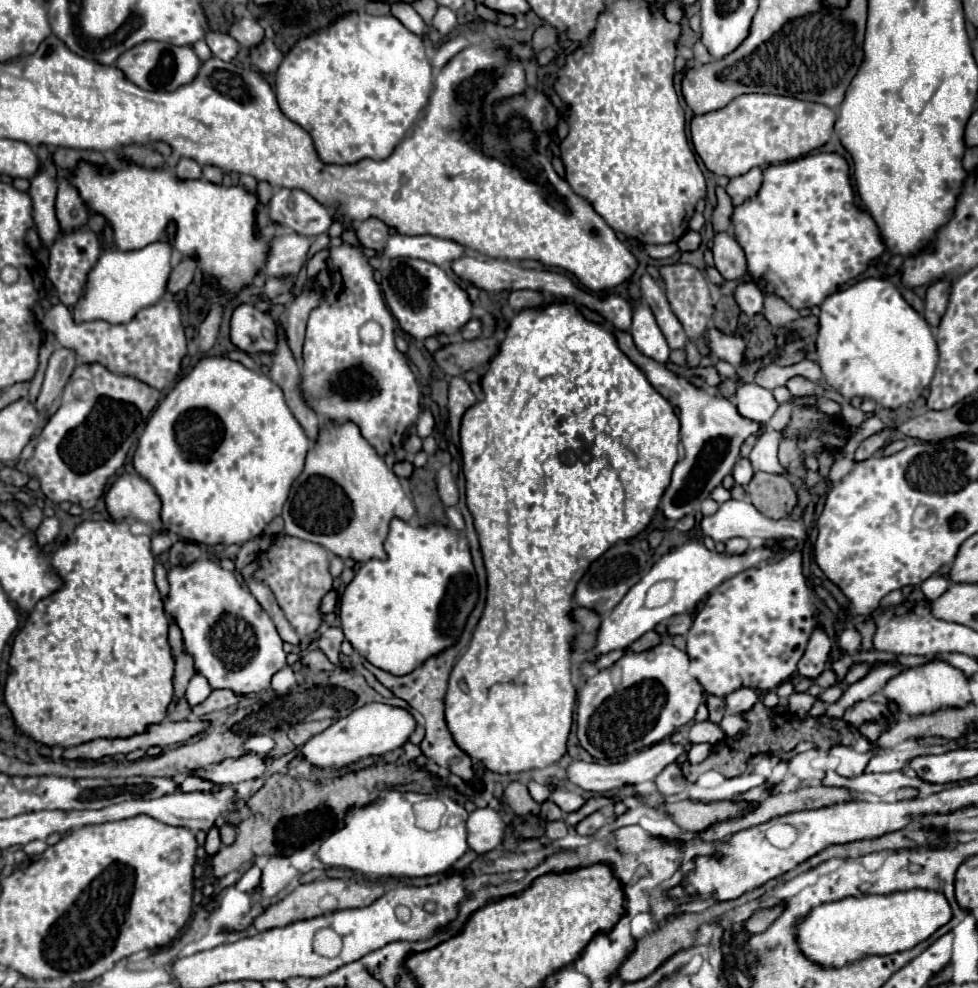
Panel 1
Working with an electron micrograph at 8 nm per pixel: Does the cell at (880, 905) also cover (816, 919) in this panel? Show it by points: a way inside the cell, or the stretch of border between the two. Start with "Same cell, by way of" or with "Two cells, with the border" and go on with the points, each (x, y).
Same cell, by way of (848, 909)

